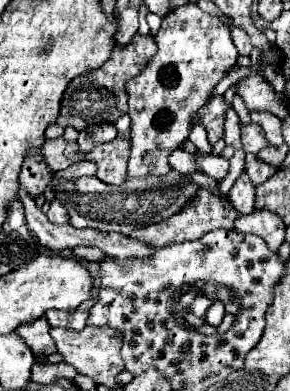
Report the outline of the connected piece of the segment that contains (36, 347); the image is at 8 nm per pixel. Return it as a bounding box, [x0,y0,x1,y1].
[17,316,57,354]

